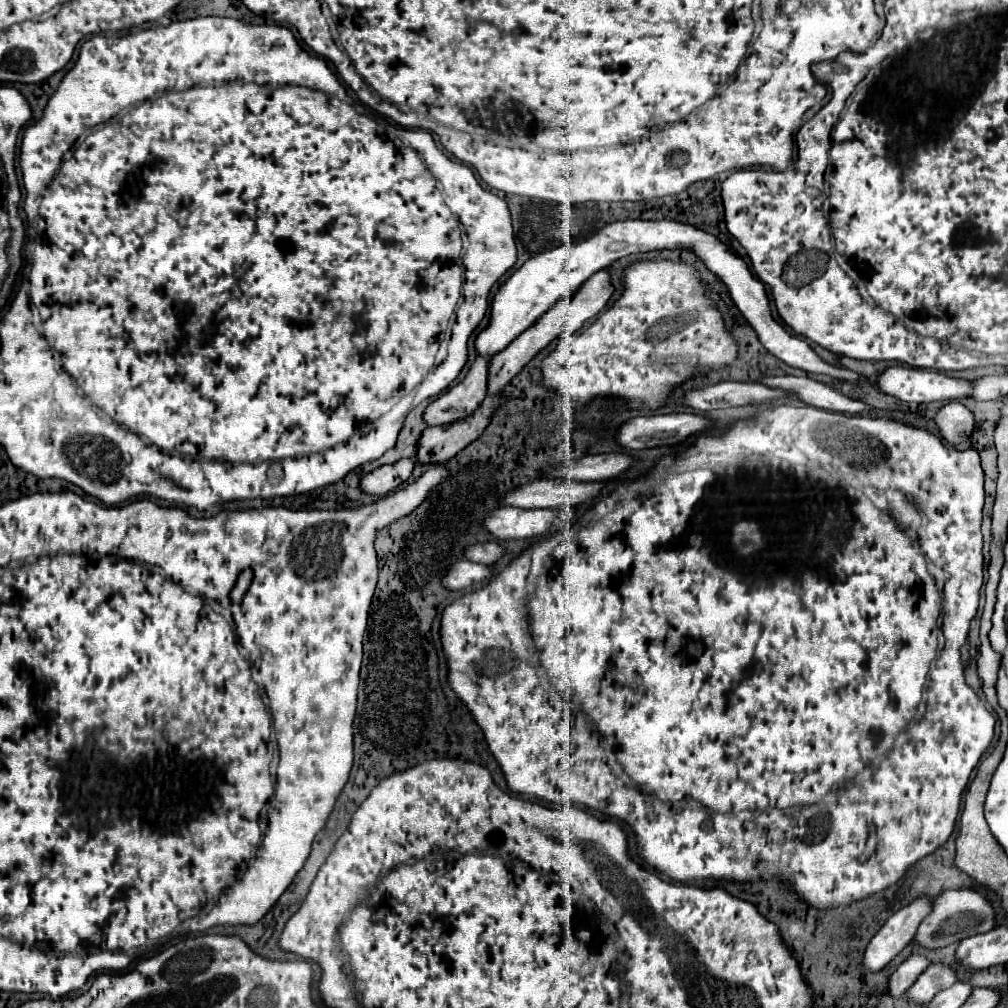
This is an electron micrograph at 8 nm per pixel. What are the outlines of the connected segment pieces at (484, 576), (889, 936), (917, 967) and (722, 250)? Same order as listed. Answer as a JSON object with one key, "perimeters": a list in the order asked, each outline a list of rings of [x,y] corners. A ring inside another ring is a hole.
{"perimeters":[[[[457,560],[445,570],[445,578],[441,578],[447,590],[467,590],[473,584],[489,580],[491,570],[485,564],[473,564],[469,560]]],[[[917,898],[905,908],[897,910],[881,930],[871,938],[861,960],[861,972],[879,972],[883,970],[915,936],[919,922],[929,914],[929,898]]],[[[911,956],[909,960],[905,960],[889,978],[887,990],[885,994],[893,996],[893,998],[901,998],[903,992],[917,980],[917,976],[929,966],[929,960],[925,960],[923,956]]],[[[617,220],[607,226],[603,226],[597,234],[591,238],[585,238],[577,244],[565,244],[551,250],[545,250],[541,254],[535,254],[529,258],[519,270],[515,270],[497,290],[493,302],[491,302],[491,320],[489,326],[477,336],[475,346],[477,354],[497,354],[507,344],[511,344],[523,330],[527,330],[543,312],[549,310],[559,298],[571,296],[591,274],[595,274],[601,268],[611,266],[615,260],[629,256],[629,254],[641,254],[651,250],[691,250],[705,266],[711,270],[727,288],[735,302],[735,306],[741,310],[745,320],[753,326],[757,332],[761,344],[779,360],[793,368],[801,368],[805,372],[813,374],[829,374],[839,380],[857,382],[859,376],[845,368],[835,368],[827,362],[823,362],[813,348],[807,344],[807,340],[801,340],[797,336],[791,336],[781,324],[777,324],[771,318],[769,312],[769,300],[765,294],[765,286],[761,280],[757,280],[745,260],[737,256],[727,244],[717,240],[713,234],[707,234],[695,226],[673,222],[673,220]]]]}

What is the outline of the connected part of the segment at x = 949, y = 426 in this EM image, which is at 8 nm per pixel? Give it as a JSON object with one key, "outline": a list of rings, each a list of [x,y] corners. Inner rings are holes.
{"outline":[[[949,402],[935,414],[935,424],[949,444],[963,442],[975,428],[973,414],[961,402]]]}

